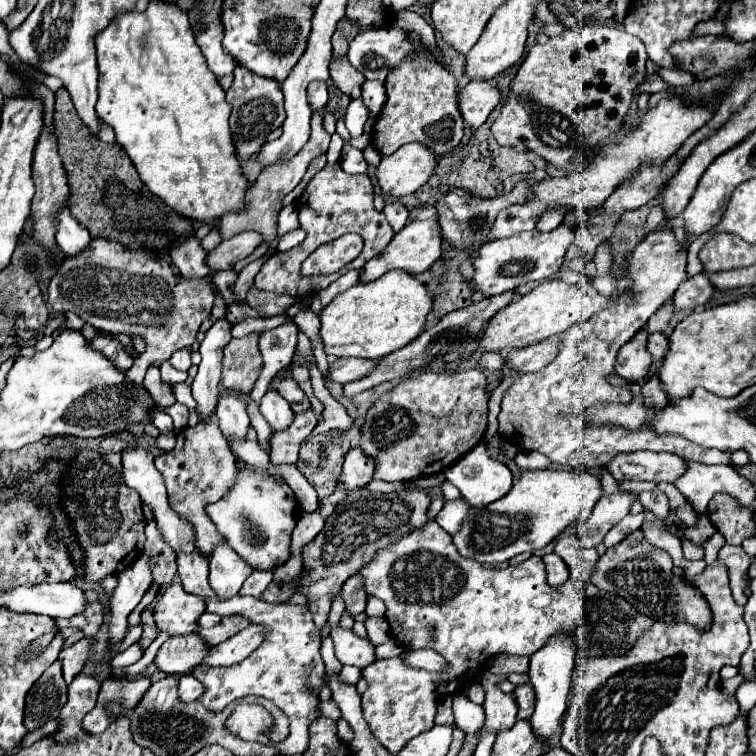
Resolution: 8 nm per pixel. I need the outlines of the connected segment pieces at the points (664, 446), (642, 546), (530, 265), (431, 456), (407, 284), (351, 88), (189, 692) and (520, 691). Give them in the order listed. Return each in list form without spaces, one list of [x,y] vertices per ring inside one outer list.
[[[663,225],[655,231],[651,231],[637,247],[635,251],[629,255],[627,259],[629,267],[627,267],[627,291],[631,291],[635,295],[635,299],[627,299],[627,295],[621,295],[619,301],[615,303],[611,299],[611,305],[605,311],[595,313],[589,321],[579,321],[577,325],[569,327],[563,335],[563,349],[561,353],[555,357],[555,361],[551,361],[549,365],[545,365],[541,371],[537,373],[525,373],[523,377],[519,377],[509,391],[503,397],[501,403],[501,413],[499,413],[499,431],[503,433],[505,439],[509,439],[511,443],[519,445],[521,449],[527,451],[539,451],[543,455],[547,455],[553,463],[565,465],[565,467],[573,467],[573,469],[591,469],[597,465],[605,465],[609,461],[613,461],[613,457],[617,457],[619,453],[631,453],[631,451],[669,451],[669,453],[677,453],[685,459],[691,461],[699,461],[699,463],[707,463],[707,465],[717,465],[717,463],[725,463],[725,465],[733,465],[731,461],[731,453],[723,453],[719,449],[701,449],[699,445],[693,445],[691,441],[685,441],[683,437],[661,437],[655,433],[649,433],[649,429],[641,429],[641,431],[627,431],[627,429],[617,429],[617,427],[601,427],[601,429],[593,429],[593,427],[585,427],[585,421],[581,421],[581,413],[593,405],[595,399],[603,399],[603,401],[617,401],[617,403],[625,403],[632,398],[632,393],[625,387],[613,387],[609,383],[609,375],[616,374],[615,362],[619,349],[629,341],[629,335],[637,333],[647,321],[649,317],[669,299],[673,297],[673,293],[677,291],[677,287],[687,279],[687,251],[685,245],[677,241],[673,229],[669,225]]]
[[[633,531],[629,537],[625,537],[625,541],[605,551],[597,563],[591,583],[603,591],[623,597],[639,613],[651,617],[653,621],[671,623],[673,619],[673,623],[683,621],[697,627],[699,631],[707,631],[711,625],[711,609],[705,597],[701,597],[701,593],[689,585],[685,577],[673,573],[673,567],[673,559],[667,551],[647,543],[641,531]]]
[[[559,225],[549,233],[541,233],[537,229],[523,231],[513,237],[503,237],[485,243],[479,249],[479,259],[475,259],[475,285],[483,295],[497,295],[511,289],[517,289],[531,281],[543,281],[543,277],[551,277],[559,271],[567,247],[573,243],[573,225]]]
[[[479,369],[459,373],[419,373],[403,379],[393,391],[375,401],[361,427],[361,449],[377,459],[375,479],[409,481],[441,473],[443,469],[453,465],[485,437],[489,397],[491,391],[487,389],[487,379]]]
[[[393,269],[369,283],[359,283],[337,295],[319,315],[325,353],[329,357],[383,359],[421,335],[431,309],[433,293],[423,281],[403,269]]]
[[[343,55],[343,57],[331,57],[329,71],[331,71],[331,79],[333,79],[335,87],[341,93],[345,93],[351,99],[355,99],[355,97],[361,95],[361,85],[365,83],[365,77],[349,63],[347,55]]]
[[[191,673],[179,677],[179,699],[181,701],[185,701],[185,703],[195,701],[203,693],[203,689],[205,687],[201,685],[201,681],[197,681]]]
[[[531,683],[519,685],[513,691],[513,695],[515,695],[517,705],[519,705],[517,719],[529,719],[533,715],[533,709],[535,709],[535,689],[533,689],[533,685]]]

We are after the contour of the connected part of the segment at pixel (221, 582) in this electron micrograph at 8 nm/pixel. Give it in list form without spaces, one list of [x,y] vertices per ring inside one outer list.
[[[221,543],[213,549],[209,559],[209,585],[217,597],[235,597],[251,573],[253,567],[227,543]]]

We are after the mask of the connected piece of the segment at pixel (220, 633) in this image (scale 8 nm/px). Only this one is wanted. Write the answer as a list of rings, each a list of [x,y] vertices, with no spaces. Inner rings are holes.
[[[231,615],[231,617],[223,617],[221,623],[217,623],[211,629],[201,629],[199,635],[213,647],[213,645],[219,645],[221,641],[227,641],[229,637],[233,637],[235,633],[239,633],[241,629],[245,629],[249,625],[251,625],[251,621],[247,617]]]

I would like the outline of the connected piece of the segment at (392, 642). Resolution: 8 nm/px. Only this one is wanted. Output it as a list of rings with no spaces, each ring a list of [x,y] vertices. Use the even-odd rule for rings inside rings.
[[[391,638],[388,642],[375,647],[377,658],[386,659],[400,655],[404,651],[404,645],[401,645],[395,638]]]

